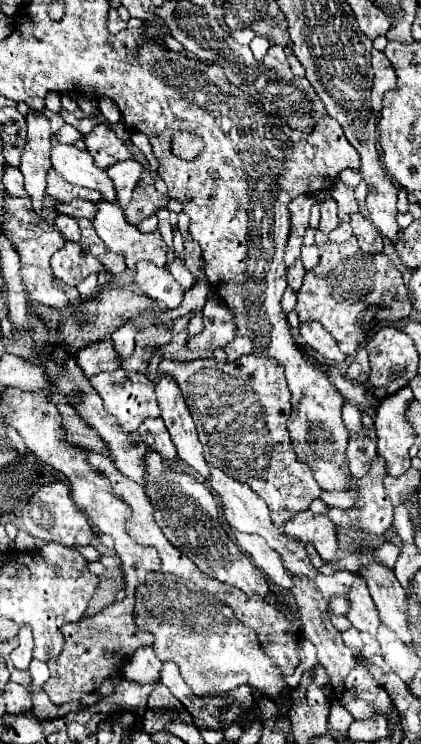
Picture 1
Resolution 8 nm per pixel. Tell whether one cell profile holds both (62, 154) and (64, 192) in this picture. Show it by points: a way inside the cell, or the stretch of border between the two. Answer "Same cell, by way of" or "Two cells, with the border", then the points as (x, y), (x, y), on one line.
Two cells, with the border (52, 168), (69, 184), (98, 190), (102, 194), (102, 198)

